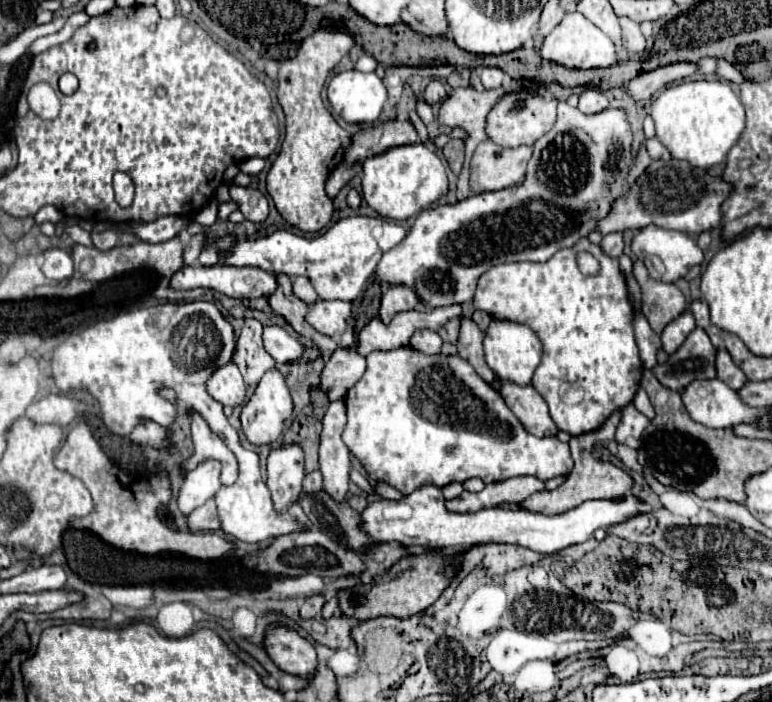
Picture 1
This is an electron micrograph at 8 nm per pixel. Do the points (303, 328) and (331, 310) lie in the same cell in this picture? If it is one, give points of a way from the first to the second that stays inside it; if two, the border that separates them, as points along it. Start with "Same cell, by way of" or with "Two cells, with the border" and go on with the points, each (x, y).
Two cells, with the border (309, 306), (308, 313), (305, 315), (307, 323), (311, 325), (313, 329), (316, 329), (319, 333), (337, 339)

